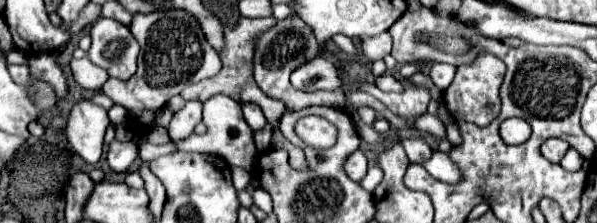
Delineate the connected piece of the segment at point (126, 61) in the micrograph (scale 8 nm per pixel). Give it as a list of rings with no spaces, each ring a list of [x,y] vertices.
[[[100,18],[92,24],[90,36],[92,46],[88,50],[88,58],[96,66],[104,68],[110,76],[116,76],[120,80],[128,80],[136,72],[140,46],[132,38],[128,26],[110,18]]]

